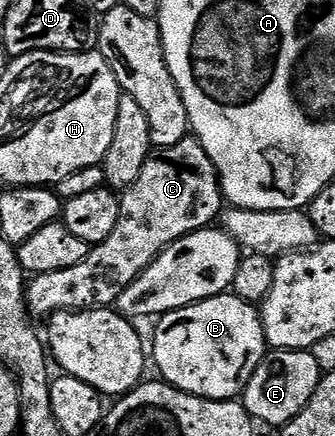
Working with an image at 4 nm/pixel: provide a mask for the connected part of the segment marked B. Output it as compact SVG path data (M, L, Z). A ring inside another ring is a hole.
M232 291L164 314L156 325L153 345L151 341L151 361L152 364L153 361L157 364L157 369L161 372L158 373L160 380L166 385L175 386L179 391L196 397L206 397L212 401L231 401L240 398L244 394L245 385L251 379L251 375L255 375L259 363L267 352L258 306L247 304Z

